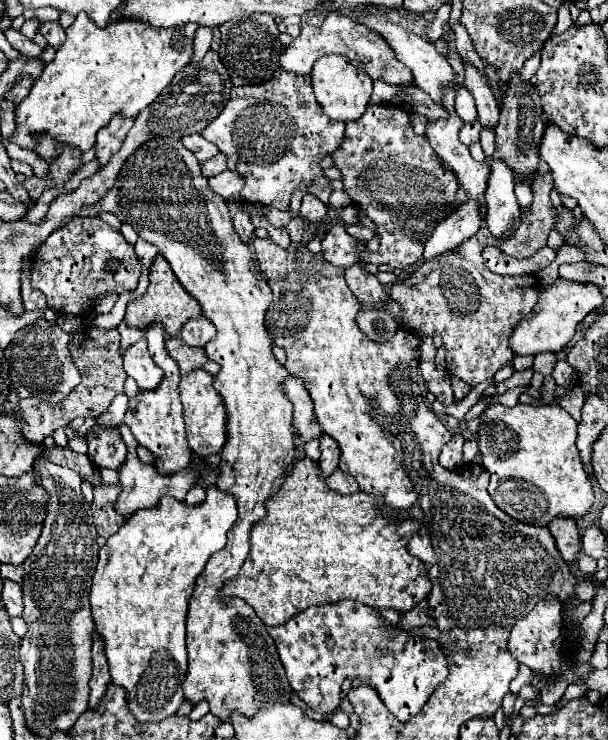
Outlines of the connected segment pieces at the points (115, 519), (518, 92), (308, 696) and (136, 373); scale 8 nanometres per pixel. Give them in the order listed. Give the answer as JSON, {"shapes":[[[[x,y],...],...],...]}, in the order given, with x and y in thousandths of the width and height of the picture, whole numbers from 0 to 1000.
{"shapes":[[[[156,655],[153,658],[153,677],[150,677],[150,691],[153,691],[153,701],[156,701],[156,712],[160,720],[166,726],[183,726],[189,723],[189,718],[196,718],[196,712],[209,704],[206,696],[196,696],[189,691],[189,677],[199,666],[199,655]]],[[[844,101],[837,120],[827,128],[824,139],[824,158],[821,169],[814,174],[817,182],[817,199],[808,215],[824,215],[837,223],[837,228],[847,236],[877,236],[887,231],[887,196],[890,185],[896,180],[896,169],[890,164],[890,131],[883,128],[883,120],[870,112],[857,112],[850,101]]],[[[564,812],[548,818],[521,818],[505,820],[492,831],[479,834],[472,842],[459,847],[442,847],[442,858],[452,864],[462,896],[472,907],[472,918],[482,928],[482,934],[521,964],[548,964],[558,953],[558,934],[567,915],[590,915],[597,923],[607,923],[620,931],[637,958],[656,972],[673,974],[679,966],[686,966],[715,928],[732,920],[735,915],[735,893],[732,885],[722,880],[719,866],[699,866],[699,864],[679,864],[669,853],[660,853],[653,847],[643,847],[623,826],[610,820],[597,820],[584,812]]],[[[232,458],[212,469],[202,480],[202,491],[209,507],[225,515],[225,523],[232,528],[252,528],[268,512],[268,499],[255,493],[242,474],[242,458]]]]}

